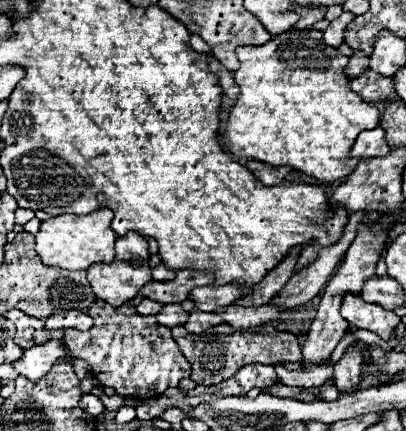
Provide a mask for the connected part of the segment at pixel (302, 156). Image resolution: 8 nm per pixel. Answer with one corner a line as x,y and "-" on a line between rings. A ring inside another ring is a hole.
292,29
260,47
238,47
236,55
240,69
234,79
242,93
224,133
230,153
272,167
288,165
318,181
348,177
358,163
348,155
352,143
364,129
380,123
378,107
366,103
348,85
350,77
344,73
348,57
328,47
322,31
316,29

